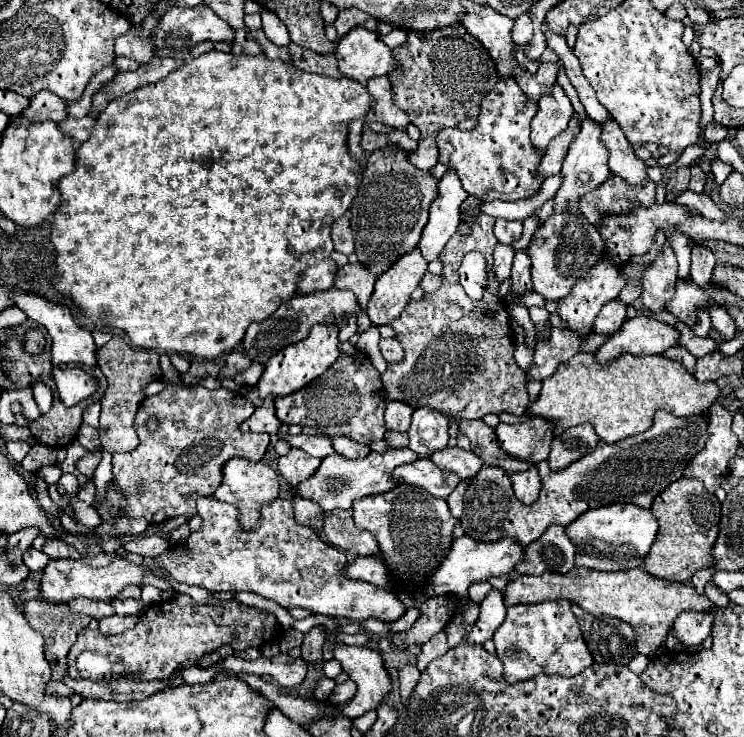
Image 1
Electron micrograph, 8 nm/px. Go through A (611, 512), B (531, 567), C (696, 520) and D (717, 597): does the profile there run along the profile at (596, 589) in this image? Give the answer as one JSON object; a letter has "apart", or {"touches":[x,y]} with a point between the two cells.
{"A":{"touches":[607,571]},"B":{"touches":[546,571]},"C":{"touches":[662,577]},"D":{"touches":[710,599]}}

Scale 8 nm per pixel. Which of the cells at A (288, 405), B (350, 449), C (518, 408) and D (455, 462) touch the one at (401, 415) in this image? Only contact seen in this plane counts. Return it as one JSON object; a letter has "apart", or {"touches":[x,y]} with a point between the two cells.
{"A":{"touches":[383,416]},"B":"apart","C":{"touches":[401,402]},"D":"apart"}

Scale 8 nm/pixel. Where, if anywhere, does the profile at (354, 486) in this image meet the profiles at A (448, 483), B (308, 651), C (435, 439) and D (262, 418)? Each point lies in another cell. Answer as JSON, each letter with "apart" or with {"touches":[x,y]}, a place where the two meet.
{"A":{"touches":[399,466]},"B":"apart","C":{"touches":[413,450]},"D":"apart"}

